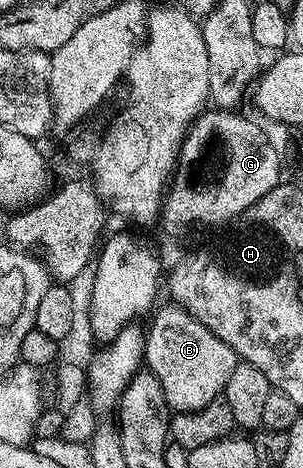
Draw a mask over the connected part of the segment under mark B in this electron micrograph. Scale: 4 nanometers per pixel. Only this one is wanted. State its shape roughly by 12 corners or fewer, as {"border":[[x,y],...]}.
{"border":[[158,307],[143,362],[171,412],[225,392],[240,360],[183,307]]}

